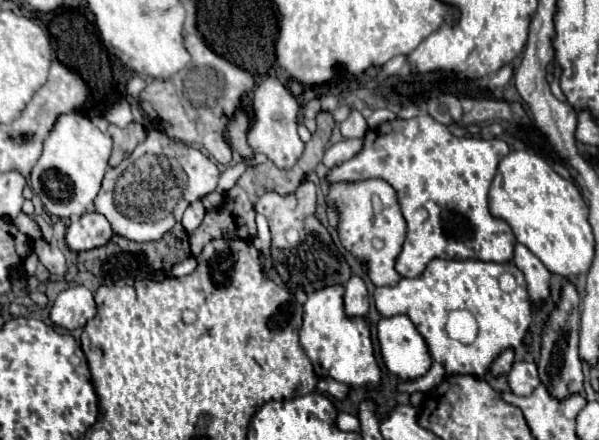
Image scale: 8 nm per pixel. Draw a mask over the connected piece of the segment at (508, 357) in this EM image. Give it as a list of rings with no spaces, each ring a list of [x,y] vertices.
[[[506,349],[506,351],[500,353],[500,357],[494,361],[494,365],[492,365],[490,371],[492,371],[494,375],[508,373],[510,367],[512,367],[512,363],[514,363],[514,351],[512,351],[512,349]]]

